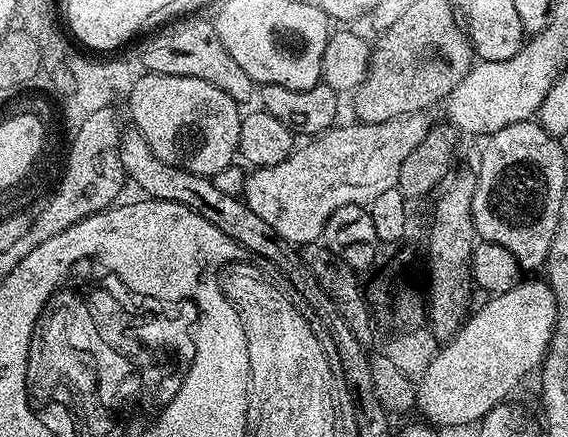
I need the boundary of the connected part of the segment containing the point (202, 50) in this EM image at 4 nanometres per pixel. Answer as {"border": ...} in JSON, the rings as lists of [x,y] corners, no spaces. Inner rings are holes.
{"border":[[[203,17],[184,22],[187,24],[177,28],[172,35],[159,35],[150,40],[147,63],[151,63],[151,69],[155,67],[151,74],[197,77],[201,81],[209,81],[209,85],[217,85],[217,89],[225,89],[229,97],[241,105],[247,105],[256,94],[256,83],[249,77],[249,73],[245,73],[245,69],[241,69],[241,65],[237,65],[237,61],[233,61],[233,57],[229,57],[229,49],[221,45],[221,37],[217,37],[214,22],[207,20],[206,23],[199,18]]]}

